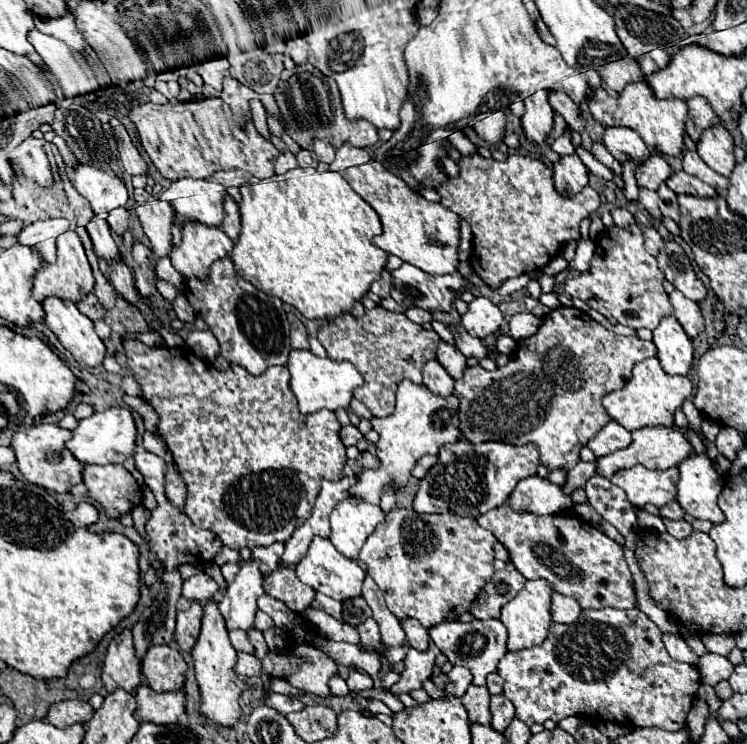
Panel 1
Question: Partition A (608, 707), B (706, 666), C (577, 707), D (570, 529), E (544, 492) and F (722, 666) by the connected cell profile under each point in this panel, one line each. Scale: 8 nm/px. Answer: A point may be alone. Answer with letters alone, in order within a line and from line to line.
A C
B F
D
E

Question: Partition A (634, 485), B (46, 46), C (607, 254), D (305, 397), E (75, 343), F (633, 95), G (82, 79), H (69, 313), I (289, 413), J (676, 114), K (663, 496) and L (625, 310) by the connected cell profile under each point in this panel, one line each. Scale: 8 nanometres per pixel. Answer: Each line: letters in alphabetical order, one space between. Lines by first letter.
A K
B G
C L
D
E H
F J
I

